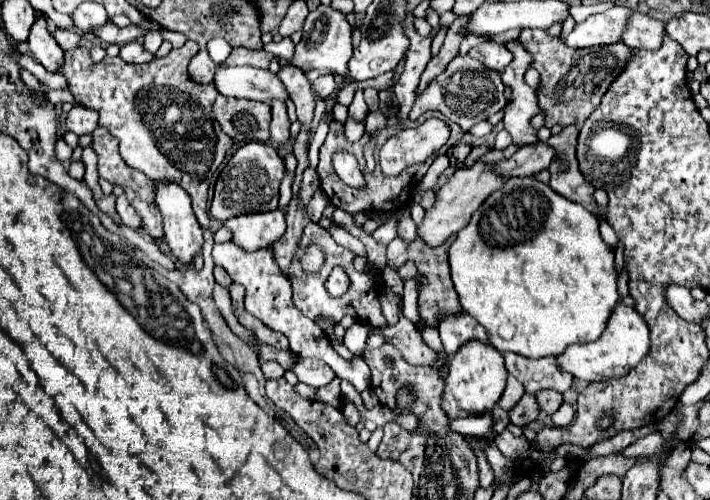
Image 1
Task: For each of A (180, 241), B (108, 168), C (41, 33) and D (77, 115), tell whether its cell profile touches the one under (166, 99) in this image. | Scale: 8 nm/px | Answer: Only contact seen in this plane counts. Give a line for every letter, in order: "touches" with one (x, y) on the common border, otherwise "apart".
A: touches (188, 196)
B: touches (122, 157)
C: touches (62, 63)
D: touches (91, 108)

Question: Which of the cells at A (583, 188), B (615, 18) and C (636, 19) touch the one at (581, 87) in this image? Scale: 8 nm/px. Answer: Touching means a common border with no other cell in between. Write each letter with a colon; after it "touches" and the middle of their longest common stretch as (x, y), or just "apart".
A: touches (572, 123)
B: touches (587, 46)
C: touches (626, 45)

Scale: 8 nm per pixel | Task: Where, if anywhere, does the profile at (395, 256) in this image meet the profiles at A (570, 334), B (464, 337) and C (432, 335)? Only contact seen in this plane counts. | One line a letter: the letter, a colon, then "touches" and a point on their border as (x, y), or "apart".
A: touches (451, 276)
B: touches (448, 317)
C: touches (430, 326)

